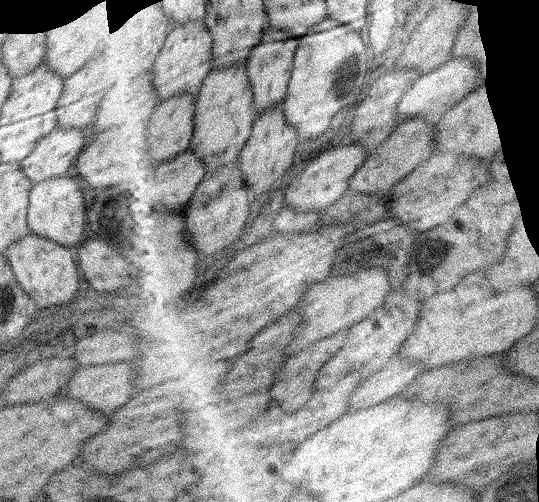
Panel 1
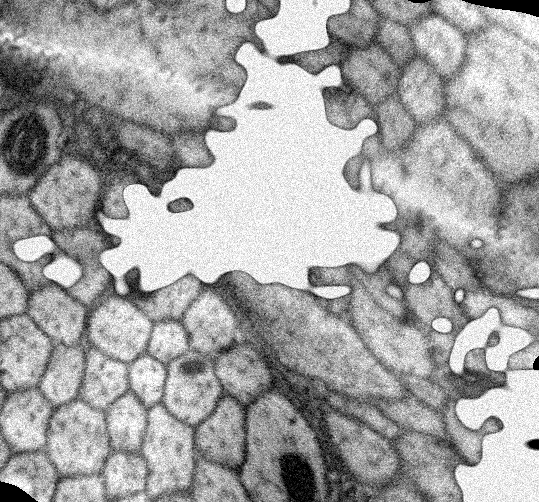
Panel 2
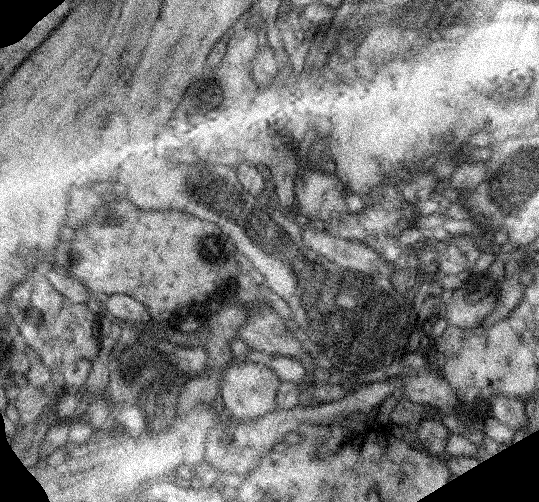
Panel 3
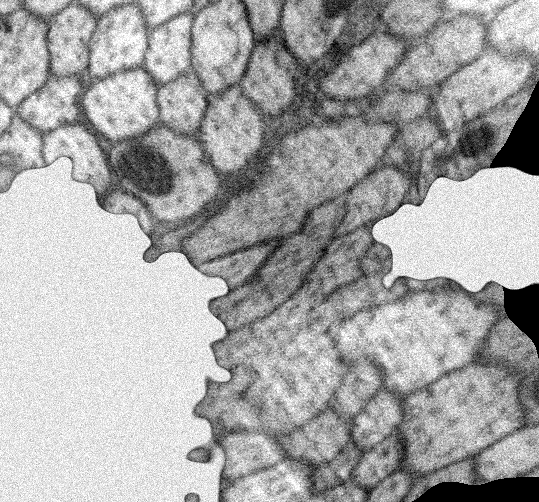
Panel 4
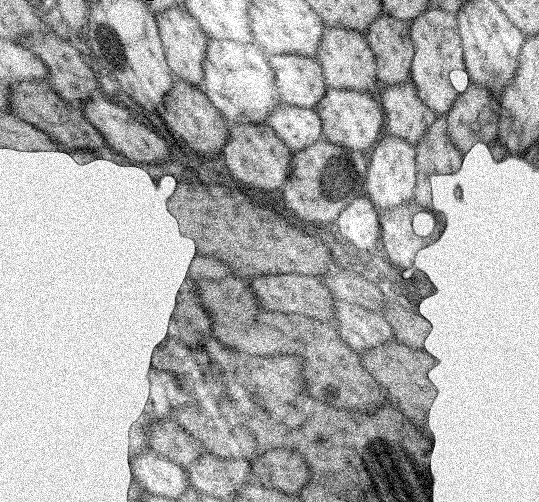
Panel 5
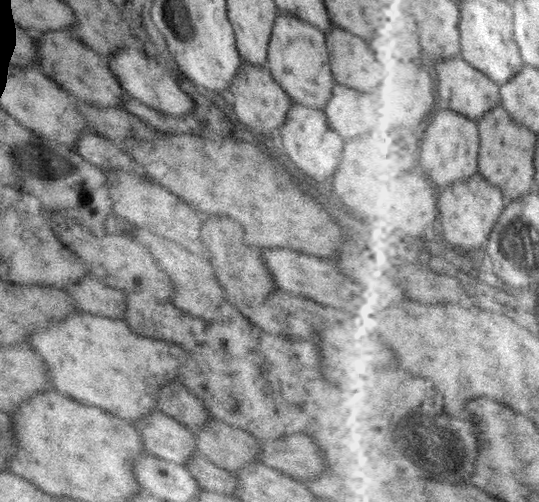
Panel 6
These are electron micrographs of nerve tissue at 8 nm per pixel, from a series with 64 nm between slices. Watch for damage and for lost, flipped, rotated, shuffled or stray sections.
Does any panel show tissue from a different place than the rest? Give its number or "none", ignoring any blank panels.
3

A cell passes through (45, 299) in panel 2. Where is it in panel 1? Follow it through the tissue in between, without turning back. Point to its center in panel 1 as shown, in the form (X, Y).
(51, 157)

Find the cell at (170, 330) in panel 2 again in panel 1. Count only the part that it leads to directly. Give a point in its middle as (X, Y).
(171, 185)

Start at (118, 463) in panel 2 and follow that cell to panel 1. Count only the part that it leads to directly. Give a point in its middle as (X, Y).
(184, 0)

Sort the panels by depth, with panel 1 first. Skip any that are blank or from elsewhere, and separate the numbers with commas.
1, 5, 4, 6, 2

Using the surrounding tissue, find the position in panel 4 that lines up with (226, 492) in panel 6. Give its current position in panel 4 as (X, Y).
(338, 478)

